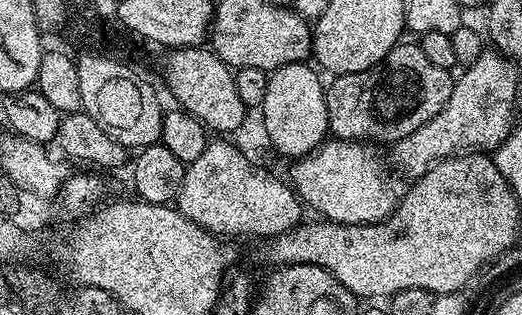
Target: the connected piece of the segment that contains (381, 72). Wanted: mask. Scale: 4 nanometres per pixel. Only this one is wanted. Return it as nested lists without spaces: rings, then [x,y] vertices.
[[[403,41],[394,46],[372,68],[364,72],[340,74],[334,83],[326,86],[326,103],[330,134],[344,142],[370,144],[398,143],[404,136],[416,132],[452,96],[454,78],[451,71],[436,68],[428,56],[424,56],[421,45]]]

